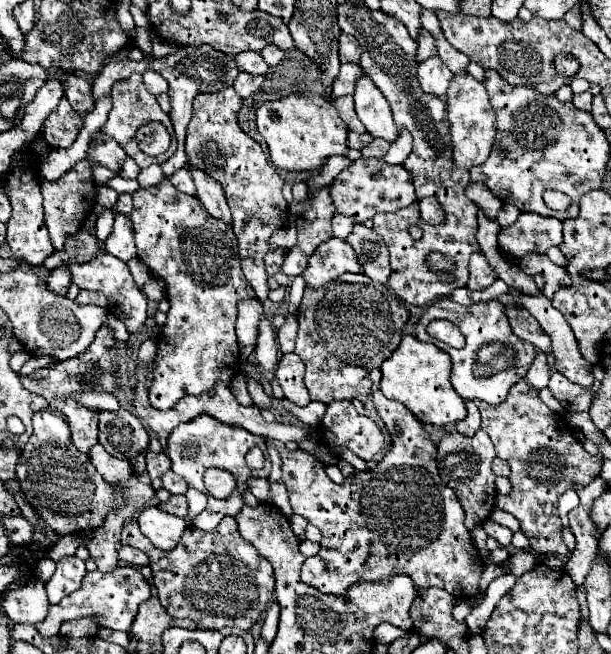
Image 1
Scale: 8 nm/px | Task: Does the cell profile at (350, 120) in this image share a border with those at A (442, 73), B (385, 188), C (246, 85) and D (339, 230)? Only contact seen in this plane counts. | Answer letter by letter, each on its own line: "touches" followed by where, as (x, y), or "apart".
A: apart
B: apart
C: apart
D: apart

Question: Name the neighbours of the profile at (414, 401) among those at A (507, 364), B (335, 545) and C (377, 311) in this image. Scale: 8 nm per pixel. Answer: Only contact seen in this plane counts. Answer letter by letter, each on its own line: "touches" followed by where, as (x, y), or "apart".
A: touches (450, 360)
B: touches (402, 404)
C: touches (391, 352)

